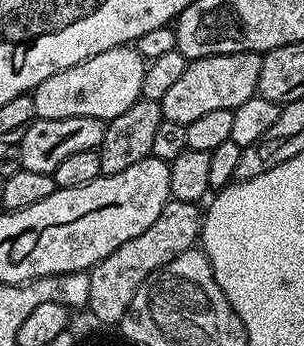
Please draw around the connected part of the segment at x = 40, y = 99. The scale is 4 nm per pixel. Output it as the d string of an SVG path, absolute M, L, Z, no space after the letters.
M130 44L118 45L109 51L101 51L101 55L93 55L81 63L77 63L68 69L63 68L49 79L45 79L30 94L33 99L35 116L38 119L77 119L78 117L88 117L89 119L101 119L108 122L117 115L129 111L133 103L143 96L143 80L148 62L143 60L143 56Z

